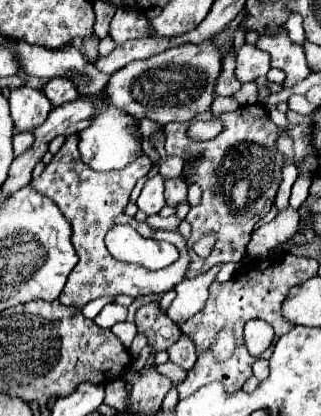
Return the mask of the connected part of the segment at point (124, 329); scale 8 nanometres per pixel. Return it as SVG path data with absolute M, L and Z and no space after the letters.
M118 322L118 324L114 324L114 328L112 328L112 332L122 340L122 344L128 348L130 346L130 342L132 342L132 338L136 336L136 326L132 324L132 322Z

